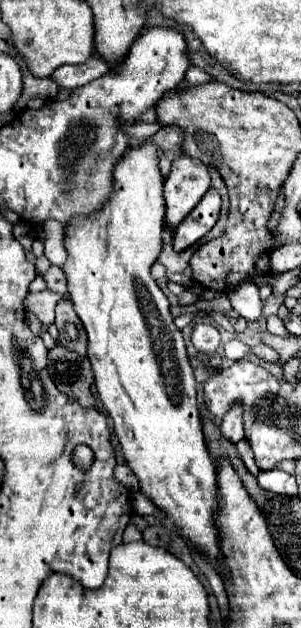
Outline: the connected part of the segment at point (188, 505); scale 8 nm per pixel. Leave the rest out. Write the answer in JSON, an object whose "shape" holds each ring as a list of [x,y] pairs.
{"shape":[[[140,144],[140,146],[134,146],[122,160],[120,164],[116,164],[114,168],[114,194],[110,196],[110,200],[106,202],[106,206],[102,208],[102,212],[94,214],[94,216],[88,216],[88,218],[74,218],[72,224],[66,224],[66,248],[68,248],[68,262],[64,266],[64,274],[68,278],[68,296],[74,304],[74,310],[78,314],[78,318],[82,320],[86,332],[88,332],[88,358],[90,358],[90,364],[94,368],[94,382],[96,382],[96,390],[100,394],[100,400],[112,420],[112,428],[114,428],[114,434],[118,438],[118,444],[122,448],[122,454],[124,454],[124,460],[126,460],[126,466],[132,470],[132,474],[138,478],[138,484],[140,484],[140,492],[144,496],[150,498],[150,502],[160,510],[164,512],[164,516],[174,524],[176,532],[182,536],[182,540],[192,548],[196,550],[204,560],[208,560],[220,574],[220,578],[226,582],[226,556],[222,554],[222,548],[218,546],[220,544],[220,538],[218,538],[218,526],[216,526],[216,514],[220,510],[220,498],[218,498],[218,482],[216,482],[216,466],[208,454],[208,446],[206,446],[206,440],[204,440],[204,434],[202,434],[202,420],[200,420],[200,412],[198,412],[198,402],[196,402],[196,382],[194,382],[194,374],[192,374],[192,368],[190,368],[190,362],[188,362],[188,356],[186,356],[186,346],[184,346],[184,340],[182,340],[182,334],[180,330],[174,326],[174,318],[170,314],[170,308],[168,308],[168,298],[164,296],[164,292],[156,286],[154,278],[150,276],[150,266],[156,262],[160,250],[162,250],[162,224],[164,224],[164,208],[166,208],[166,202],[164,202],[164,180],[160,176],[160,168],[158,168],[158,156],[156,156],[156,146],[152,144]]]}

